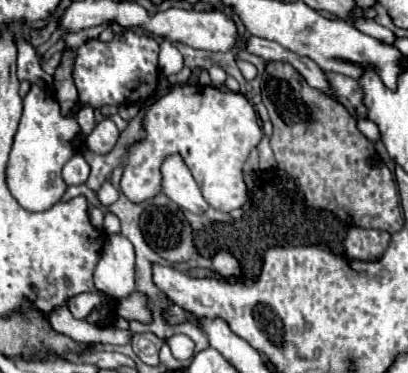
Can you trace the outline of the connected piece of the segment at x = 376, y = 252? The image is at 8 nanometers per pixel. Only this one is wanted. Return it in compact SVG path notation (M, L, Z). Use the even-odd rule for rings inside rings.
M351 227L345 237L345 251L351 259L377 259L389 245L389 233L387 231L375 231L375 229L361 229Z

